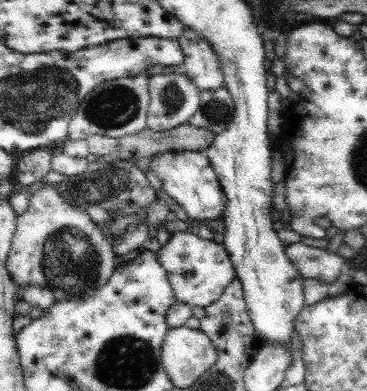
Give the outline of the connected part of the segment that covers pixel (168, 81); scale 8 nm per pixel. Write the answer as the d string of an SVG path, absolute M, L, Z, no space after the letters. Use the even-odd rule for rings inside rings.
M177 72L148 77L149 108L146 129L168 131L199 112L200 90L186 74Z

